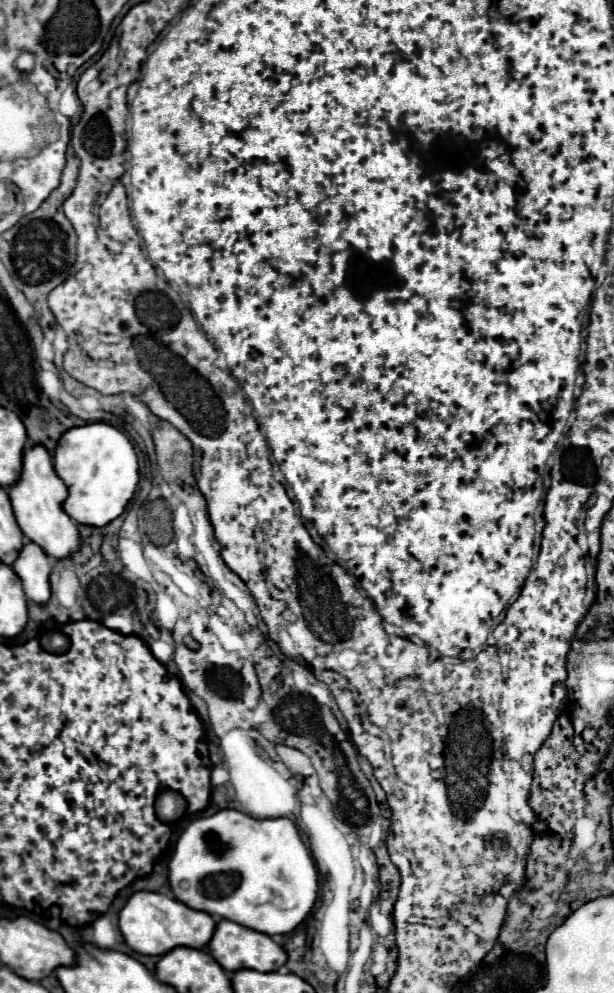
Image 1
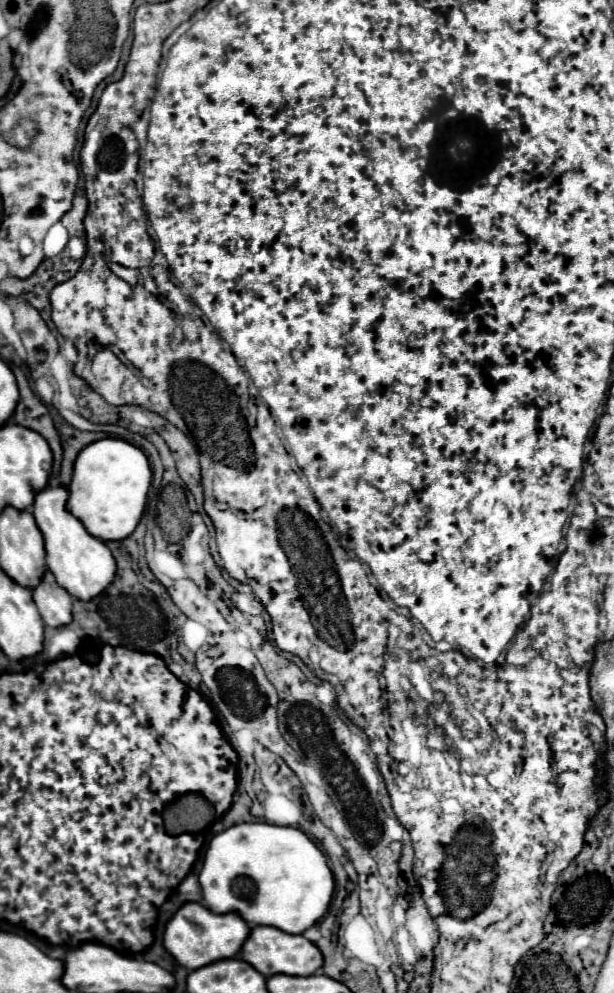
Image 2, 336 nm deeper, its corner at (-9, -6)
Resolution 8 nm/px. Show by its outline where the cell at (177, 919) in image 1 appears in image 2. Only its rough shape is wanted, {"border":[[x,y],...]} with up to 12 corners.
{"border":[[184,904],[164,946],[194,970],[240,952],[250,926],[236,912]]}

